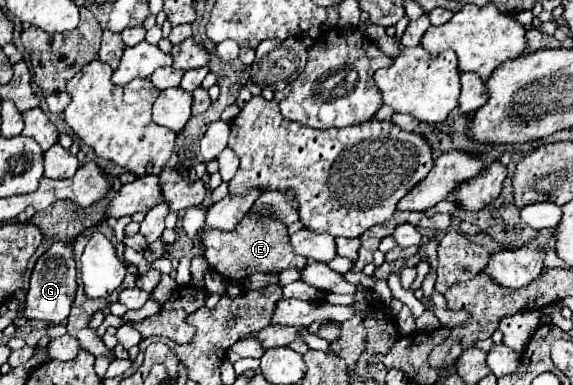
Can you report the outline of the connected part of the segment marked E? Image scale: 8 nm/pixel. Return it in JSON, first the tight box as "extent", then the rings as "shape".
{"extent":[205,215,307,281],"shape":[[[247,215],[233,233],[207,231],[205,259],[209,263],[209,269],[217,271],[227,281],[245,281],[253,273],[281,273],[283,269],[301,269],[307,265],[307,259],[291,251],[289,233],[283,223],[271,217],[263,223],[257,223],[257,217],[251,215]]]}

